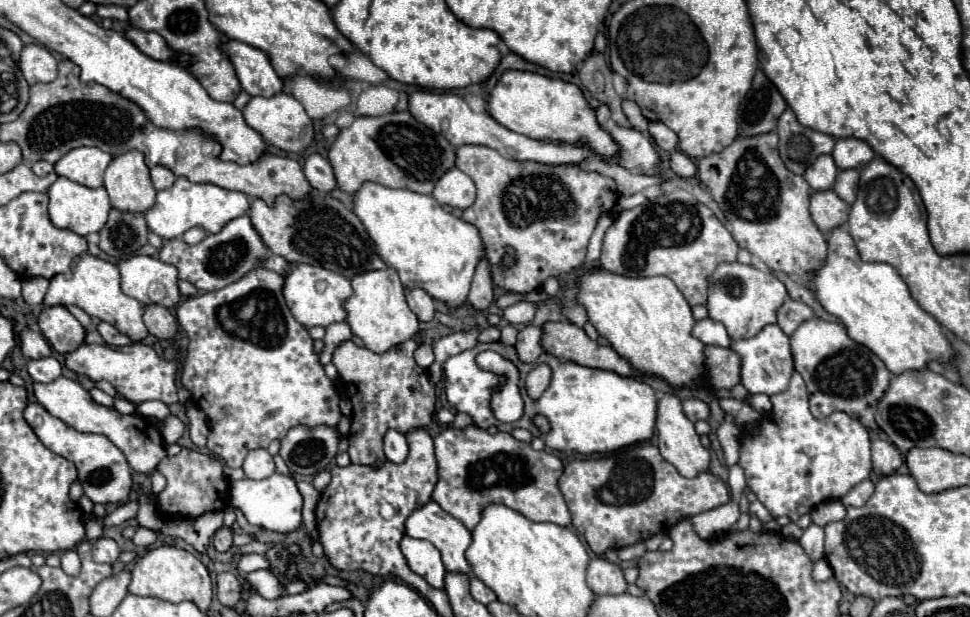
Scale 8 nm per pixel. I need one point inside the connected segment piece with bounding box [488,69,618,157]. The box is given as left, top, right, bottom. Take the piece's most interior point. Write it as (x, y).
(528, 103)

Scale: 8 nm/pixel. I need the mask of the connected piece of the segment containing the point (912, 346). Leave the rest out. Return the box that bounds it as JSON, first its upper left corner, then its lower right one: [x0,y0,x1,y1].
[810,227,952,375]

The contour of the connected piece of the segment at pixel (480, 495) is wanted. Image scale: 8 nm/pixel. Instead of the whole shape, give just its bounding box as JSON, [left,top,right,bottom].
[432,425,570,529]

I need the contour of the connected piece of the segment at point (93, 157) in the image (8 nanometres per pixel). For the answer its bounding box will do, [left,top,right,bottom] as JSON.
[54,147,112,187]

